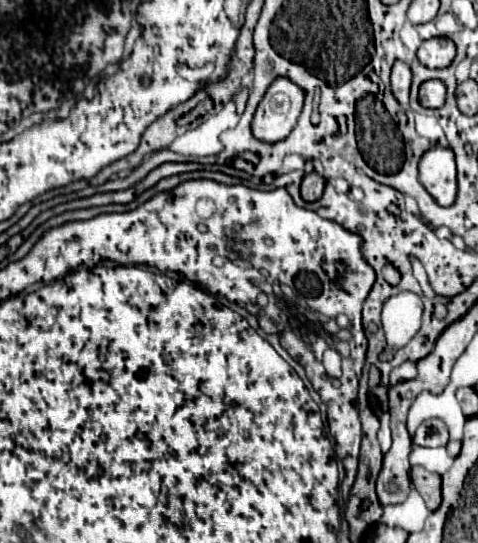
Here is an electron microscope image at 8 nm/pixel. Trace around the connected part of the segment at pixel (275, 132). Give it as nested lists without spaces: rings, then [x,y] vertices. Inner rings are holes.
[[[276,78],[266,90],[262,102],[258,104],[258,110],[252,120],[252,134],[264,142],[284,140],[300,116],[304,94],[306,92],[288,78]],[[276,94],[288,96],[288,104],[280,102],[272,106],[272,98]]]

